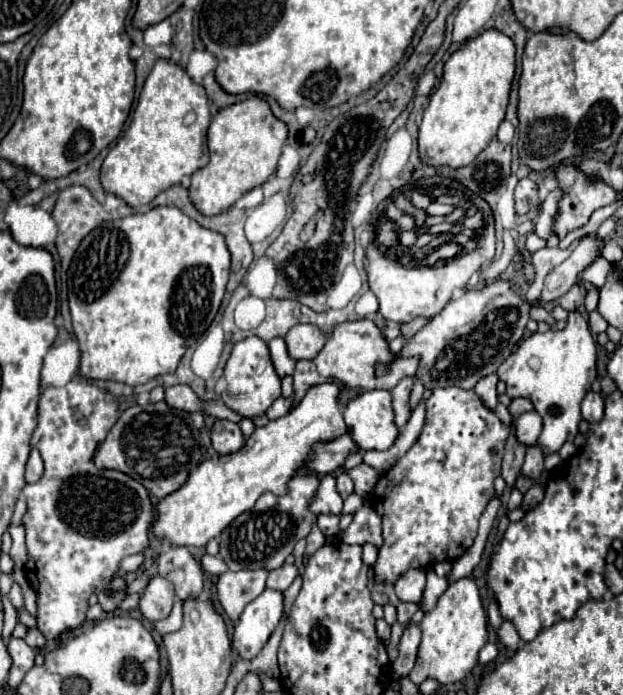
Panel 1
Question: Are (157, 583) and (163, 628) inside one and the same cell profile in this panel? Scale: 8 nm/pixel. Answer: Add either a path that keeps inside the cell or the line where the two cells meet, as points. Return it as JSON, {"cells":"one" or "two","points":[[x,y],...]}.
{"cells":"two","points":[[154,623],[156,623],[157,621],[164,621],[172,613],[173,603],[175,603],[176,600]]}

